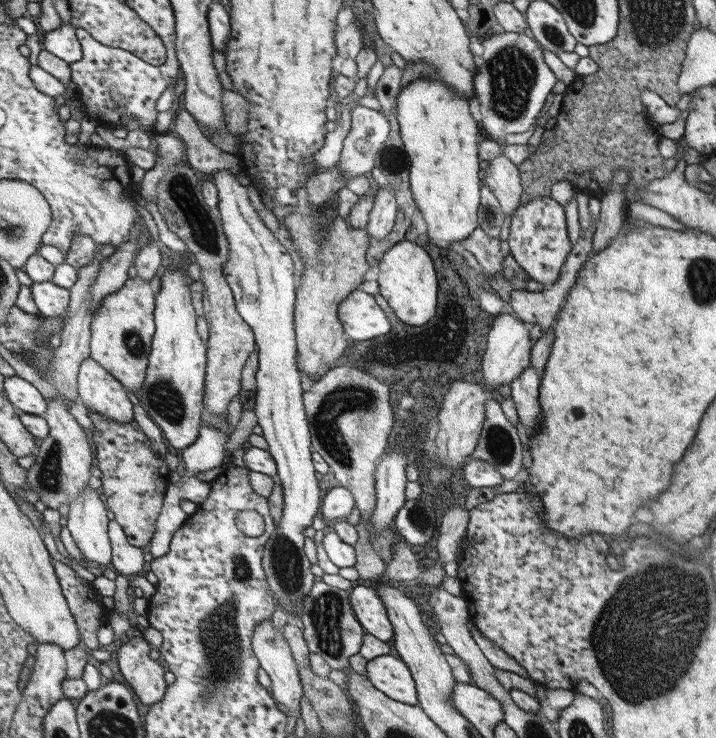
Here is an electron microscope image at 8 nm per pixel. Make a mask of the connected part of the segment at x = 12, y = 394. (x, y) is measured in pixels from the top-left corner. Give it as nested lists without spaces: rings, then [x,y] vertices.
[[[17,375],[7,377],[5,390],[18,410],[40,416],[48,414],[49,400],[44,398],[44,394],[32,382]]]

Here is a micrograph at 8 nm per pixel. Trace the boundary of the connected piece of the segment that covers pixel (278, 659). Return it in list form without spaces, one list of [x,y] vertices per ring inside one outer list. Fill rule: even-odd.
[[[271,618],[263,620],[255,628],[252,648],[255,650],[255,656],[260,661],[261,668],[264,669],[272,684],[271,695],[275,697],[280,704],[285,704],[289,712],[298,719],[301,716],[301,700],[304,698],[303,686],[299,677],[297,662],[292,658],[288,641],[284,638],[282,629],[274,628]]]

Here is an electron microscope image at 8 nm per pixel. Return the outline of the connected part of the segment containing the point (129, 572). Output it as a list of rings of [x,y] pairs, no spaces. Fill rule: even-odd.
[[[116,520],[111,523],[110,532],[115,558],[113,568],[121,576],[137,576],[146,566],[146,554],[152,553],[152,543],[145,548],[134,546],[130,543],[124,526]]]

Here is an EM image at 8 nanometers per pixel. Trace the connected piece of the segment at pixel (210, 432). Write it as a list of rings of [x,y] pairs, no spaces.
[[[218,426],[203,427],[198,442],[184,449],[182,463],[186,468],[186,476],[194,477],[200,472],[208,472],[224,465],[229,437],[216,428]]]

